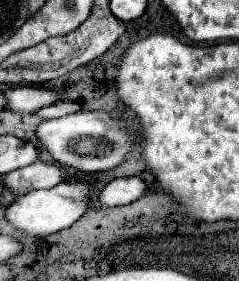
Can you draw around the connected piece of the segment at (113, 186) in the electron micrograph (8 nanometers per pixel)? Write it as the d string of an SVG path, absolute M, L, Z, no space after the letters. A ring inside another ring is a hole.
M123 177L109 181L101 193L99 203L105 207L117 207L117 205L129 205L137 201L145 193L145 181L139 177Z

